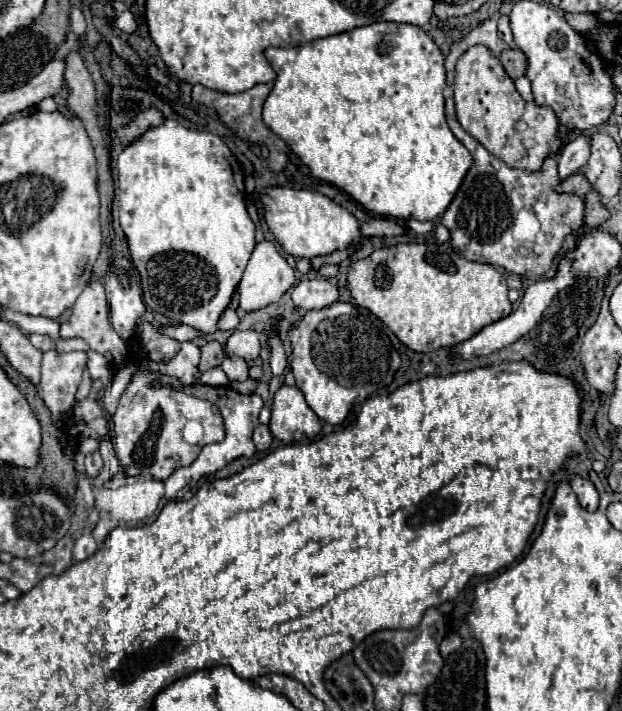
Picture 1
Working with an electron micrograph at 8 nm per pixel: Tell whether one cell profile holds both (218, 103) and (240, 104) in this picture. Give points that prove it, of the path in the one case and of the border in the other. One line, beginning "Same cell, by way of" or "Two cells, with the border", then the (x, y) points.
Same cell, by way of (229, 98)

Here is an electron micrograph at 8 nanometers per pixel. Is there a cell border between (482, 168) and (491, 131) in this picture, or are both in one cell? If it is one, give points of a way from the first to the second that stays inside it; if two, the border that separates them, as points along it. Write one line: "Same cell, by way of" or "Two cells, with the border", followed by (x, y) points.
Two cells, with the border (453, 97), (458, 122), (490, 154), (497, 156), (510, 168), (532, 172), (537, 172), (538, 170)

